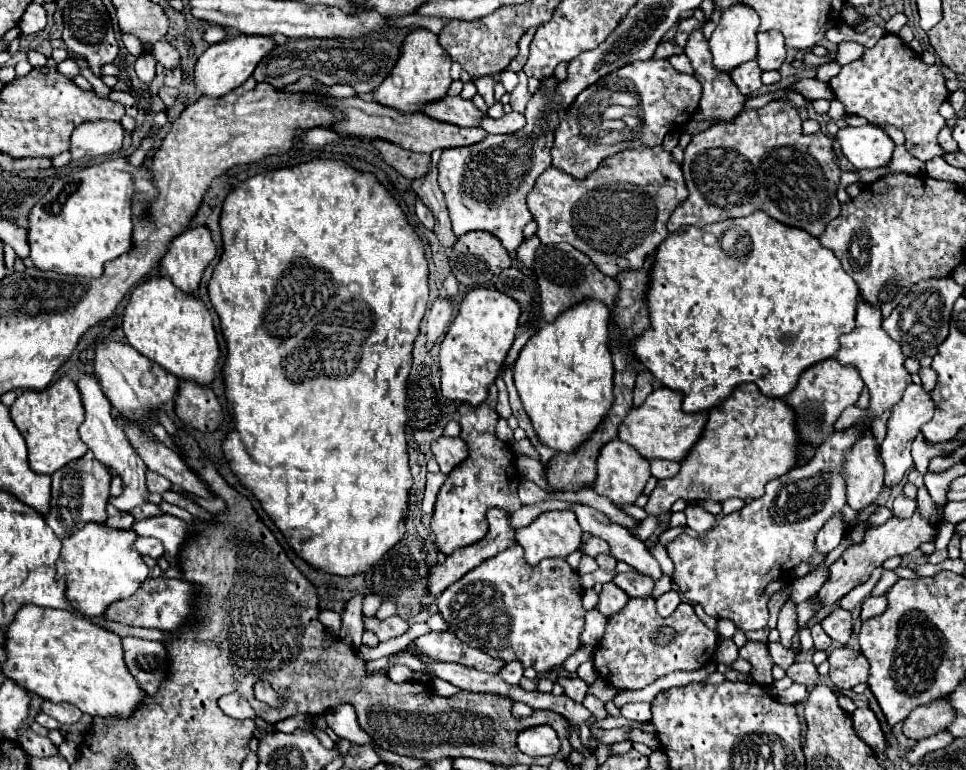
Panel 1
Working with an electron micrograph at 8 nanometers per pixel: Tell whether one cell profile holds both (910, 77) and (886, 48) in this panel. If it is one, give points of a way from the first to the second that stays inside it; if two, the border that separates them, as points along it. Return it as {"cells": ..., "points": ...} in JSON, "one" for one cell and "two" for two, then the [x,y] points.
{"cells":"one","points":[[906,58]]}

